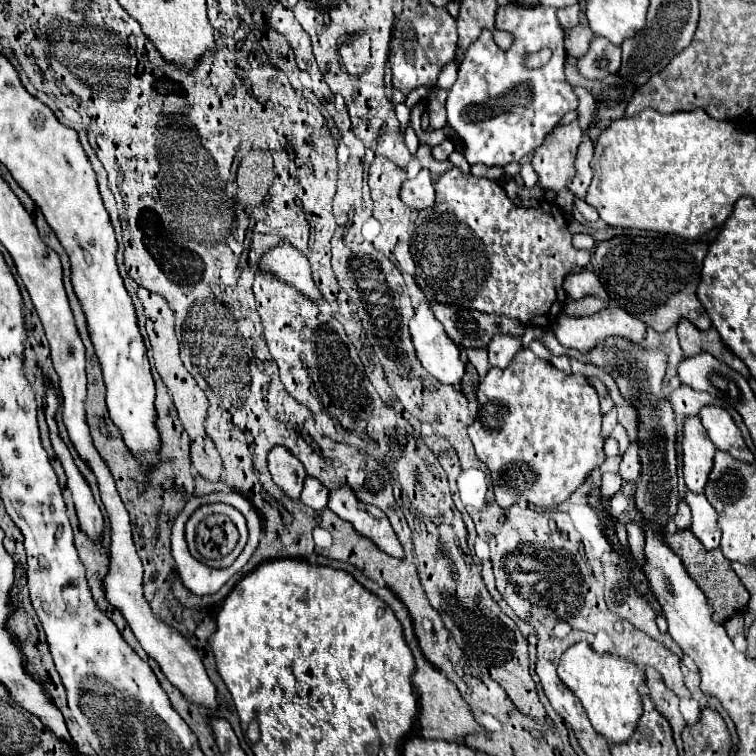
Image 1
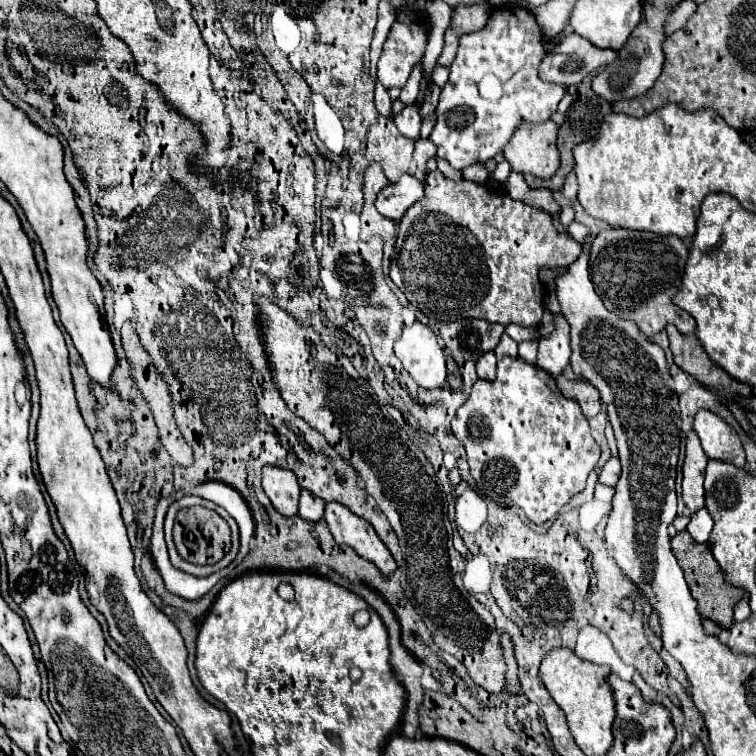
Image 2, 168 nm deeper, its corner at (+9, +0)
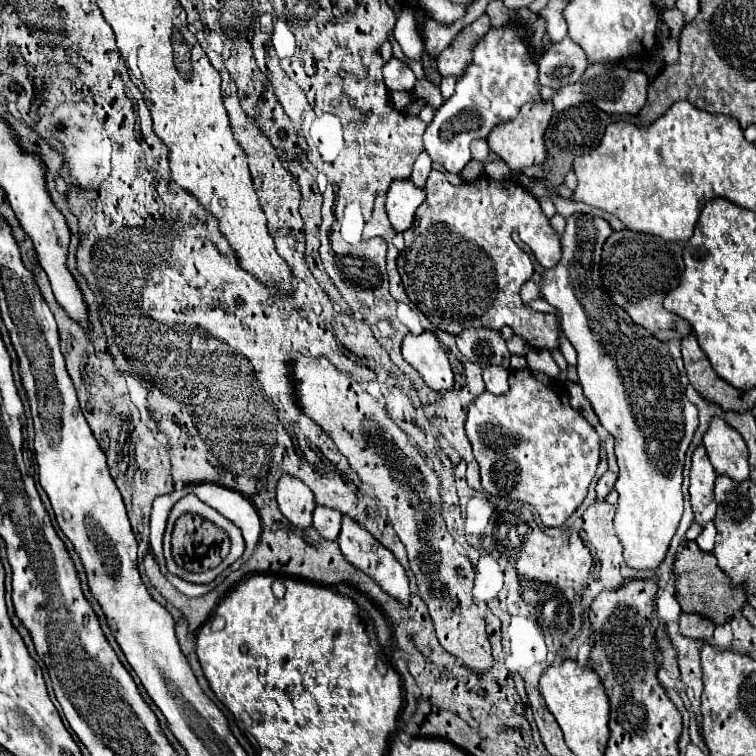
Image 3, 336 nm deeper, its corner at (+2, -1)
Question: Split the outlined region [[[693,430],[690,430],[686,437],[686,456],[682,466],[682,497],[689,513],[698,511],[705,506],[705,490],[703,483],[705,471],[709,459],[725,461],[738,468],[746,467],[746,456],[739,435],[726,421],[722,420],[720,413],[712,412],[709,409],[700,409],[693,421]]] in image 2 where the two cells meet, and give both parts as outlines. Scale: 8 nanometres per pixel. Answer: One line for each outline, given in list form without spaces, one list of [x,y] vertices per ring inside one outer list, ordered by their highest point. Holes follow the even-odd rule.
[[[700,409],[693,421],[693,430],[698,434],[700,444],[709,459],[725,461],[738,468],[746,467],[746,456],[739,435],[726,421],[722,420],[720,413],[712,412],[709,409]]]
[[[690,430],[686,437],[686,456],[682,466],[682,497],[689,513],[705,506],[705,490],[703,483],[708,464],[708,456],[704,453],[698,434]]]

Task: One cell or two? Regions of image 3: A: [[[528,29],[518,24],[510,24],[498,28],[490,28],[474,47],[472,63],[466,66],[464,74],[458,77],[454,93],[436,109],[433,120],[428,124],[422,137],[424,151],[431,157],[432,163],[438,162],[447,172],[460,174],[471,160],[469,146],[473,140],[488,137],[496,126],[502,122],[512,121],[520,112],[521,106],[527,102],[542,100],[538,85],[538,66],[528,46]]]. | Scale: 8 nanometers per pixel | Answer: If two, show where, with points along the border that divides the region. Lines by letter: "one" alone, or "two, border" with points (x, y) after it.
A: one

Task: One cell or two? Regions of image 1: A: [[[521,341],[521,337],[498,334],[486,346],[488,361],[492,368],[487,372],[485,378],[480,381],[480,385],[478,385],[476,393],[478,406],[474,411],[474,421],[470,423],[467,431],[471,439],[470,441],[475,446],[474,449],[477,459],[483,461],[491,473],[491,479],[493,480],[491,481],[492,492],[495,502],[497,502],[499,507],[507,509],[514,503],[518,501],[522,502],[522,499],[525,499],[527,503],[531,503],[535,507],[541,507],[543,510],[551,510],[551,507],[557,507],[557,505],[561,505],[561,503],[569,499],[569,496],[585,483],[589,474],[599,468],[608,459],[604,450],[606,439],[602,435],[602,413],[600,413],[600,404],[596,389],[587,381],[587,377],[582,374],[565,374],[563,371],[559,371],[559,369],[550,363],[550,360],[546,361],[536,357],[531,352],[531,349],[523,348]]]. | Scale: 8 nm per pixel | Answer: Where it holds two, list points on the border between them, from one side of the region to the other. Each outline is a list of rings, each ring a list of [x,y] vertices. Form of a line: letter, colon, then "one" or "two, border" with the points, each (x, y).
A: two, border (522, 349), (510, 359), (510, 362), (504, 368), (492, 367)

